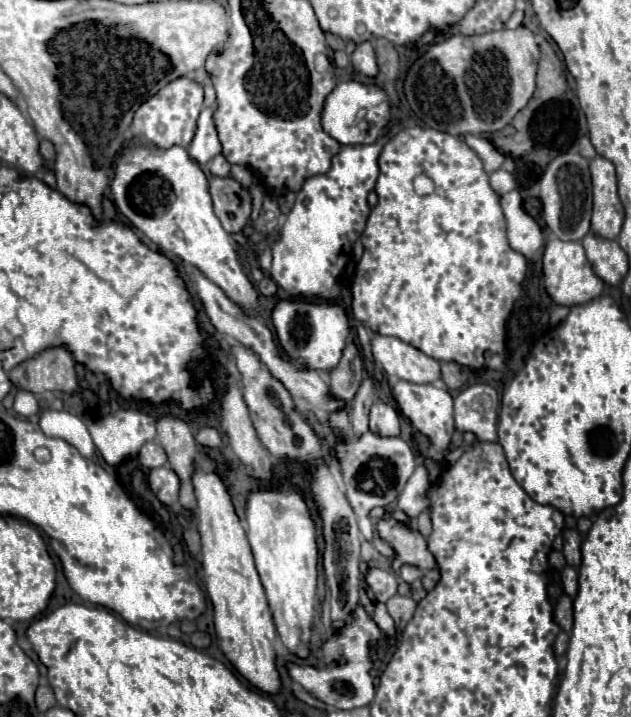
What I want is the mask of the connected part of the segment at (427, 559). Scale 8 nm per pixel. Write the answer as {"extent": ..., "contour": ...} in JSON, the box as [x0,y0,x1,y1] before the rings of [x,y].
{"extent":[378,519,436,571],"contour":[[[380,519],[378,533],[384,541],[388,541],[394,547],[396,563],[416,565],[422,571],[436,567],[436,559],[428,551],[428,543],[418,533],[418,529],[410,529],[410,525],[398,523],[396,519]]]}

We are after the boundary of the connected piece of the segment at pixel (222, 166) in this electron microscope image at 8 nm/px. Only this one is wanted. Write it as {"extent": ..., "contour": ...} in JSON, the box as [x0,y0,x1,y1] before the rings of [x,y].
{"extent":[210,155,232,177],"contour":[[[216,155],[210,163],[210,173],[216,177],[226,177],[226,175],[230,175],[230,167],[232,165],[224,159],[224,155]]]}

